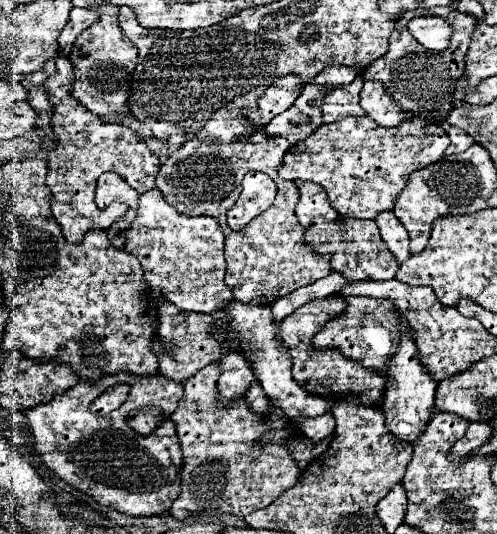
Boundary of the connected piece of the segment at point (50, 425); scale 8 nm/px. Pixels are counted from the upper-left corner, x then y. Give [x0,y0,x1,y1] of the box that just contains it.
[27,373,183,515]

